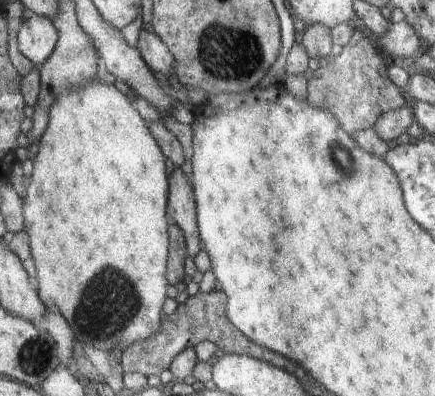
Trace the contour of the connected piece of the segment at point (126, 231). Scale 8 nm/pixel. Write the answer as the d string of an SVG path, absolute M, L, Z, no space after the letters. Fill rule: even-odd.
M94 79L84 83L78 91L64 89L58 95L54 106L50 109L52 125L48 133L42 137L42 149L36 159L36 173L34 173L34 183L30 187L30 195L26 199L26 229L32 235L32 249L36 257L39 292L41 299L46 299L46 306L54 307L56 311L64 313L64 317L70 321L70 327L80 343L94 345L108 353L112 349L123 351L140 341L140 339L150 338L150 335L157 335L161 330L162 305L166 301L166 263L168 260L168 235L169 228L166 223L166 195L168 195L168 177L166 177L166 163L164 155L160 153L160 147L156 145L154 137L150 135L148 125L144 125L142 117L138 111L132 107L132 103L116 89L118 84L105 83L101 79Z

